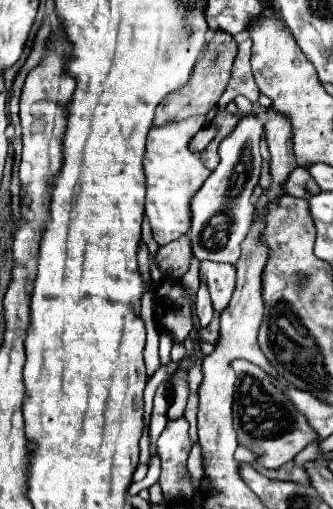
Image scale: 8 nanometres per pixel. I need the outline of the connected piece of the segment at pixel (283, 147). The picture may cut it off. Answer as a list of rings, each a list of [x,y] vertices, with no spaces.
[[[267,108],[265,116],[265,140],[271,152],[271,176],[273,182],[269,186],[269,192],[259,198],[259,206],[263,208],[269,200],[275,200],[277,196],[283,194],[281,184],[287,180],[287,174],[297,168],[295,164],[295,154],[291,148],[291,120],[287,116],[279,116],[275,108]]]

